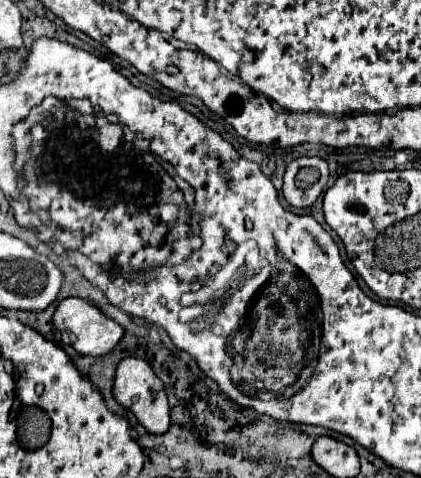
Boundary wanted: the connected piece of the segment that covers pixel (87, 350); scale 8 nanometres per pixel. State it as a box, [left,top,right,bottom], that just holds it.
[54,297,124,357]

